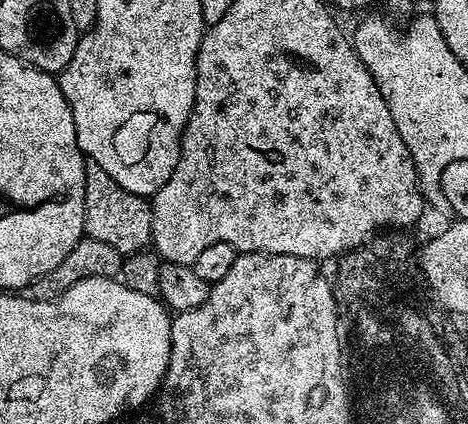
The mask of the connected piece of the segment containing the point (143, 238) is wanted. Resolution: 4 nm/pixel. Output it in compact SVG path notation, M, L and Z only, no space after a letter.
M88 165L84 168L84 180L86 181L86 189L84 190L84 234L87 238L97 239L98 241L104 241L106 245L110 245L111 248L116 249L120 256L133 255L136 251L143 251L152 242L152 204L145 196L135 195L130 193L126 189L119 187L115 181L100 167L95 165Z

